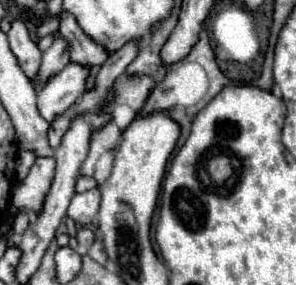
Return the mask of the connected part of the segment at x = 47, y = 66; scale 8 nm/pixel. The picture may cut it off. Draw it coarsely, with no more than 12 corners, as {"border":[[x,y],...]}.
{"border":[[55,39],[43,53],[33,83],[43,83],[71,63],[69,43]]}

